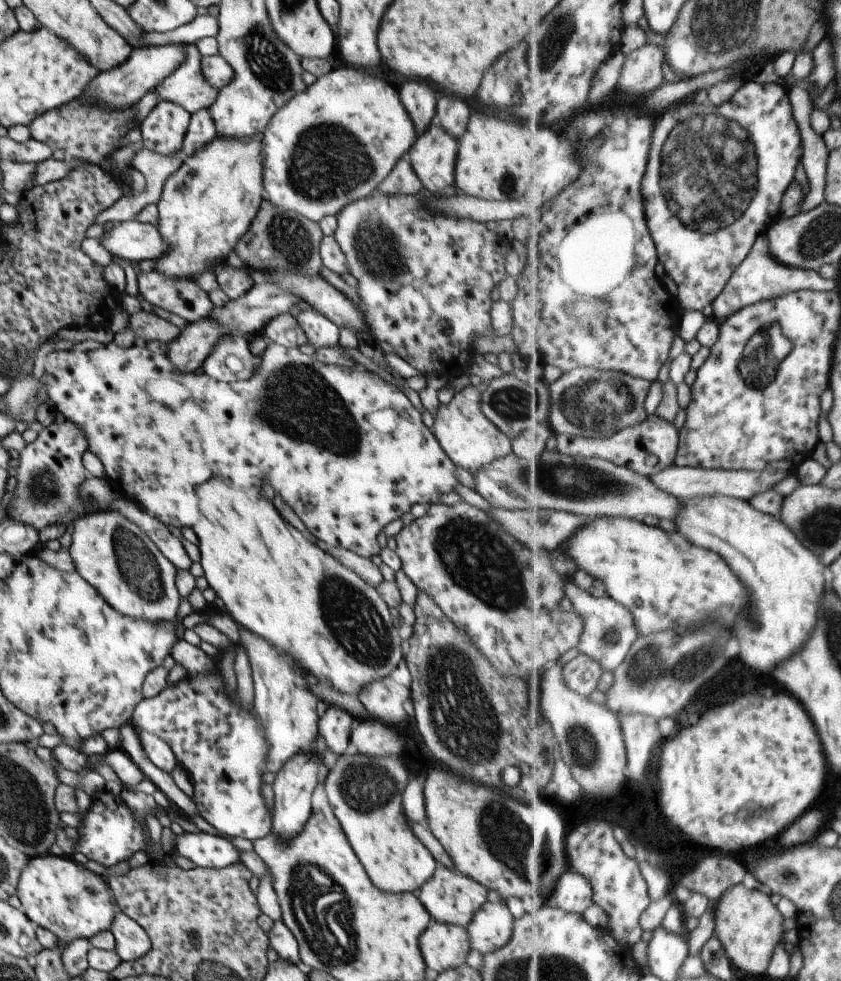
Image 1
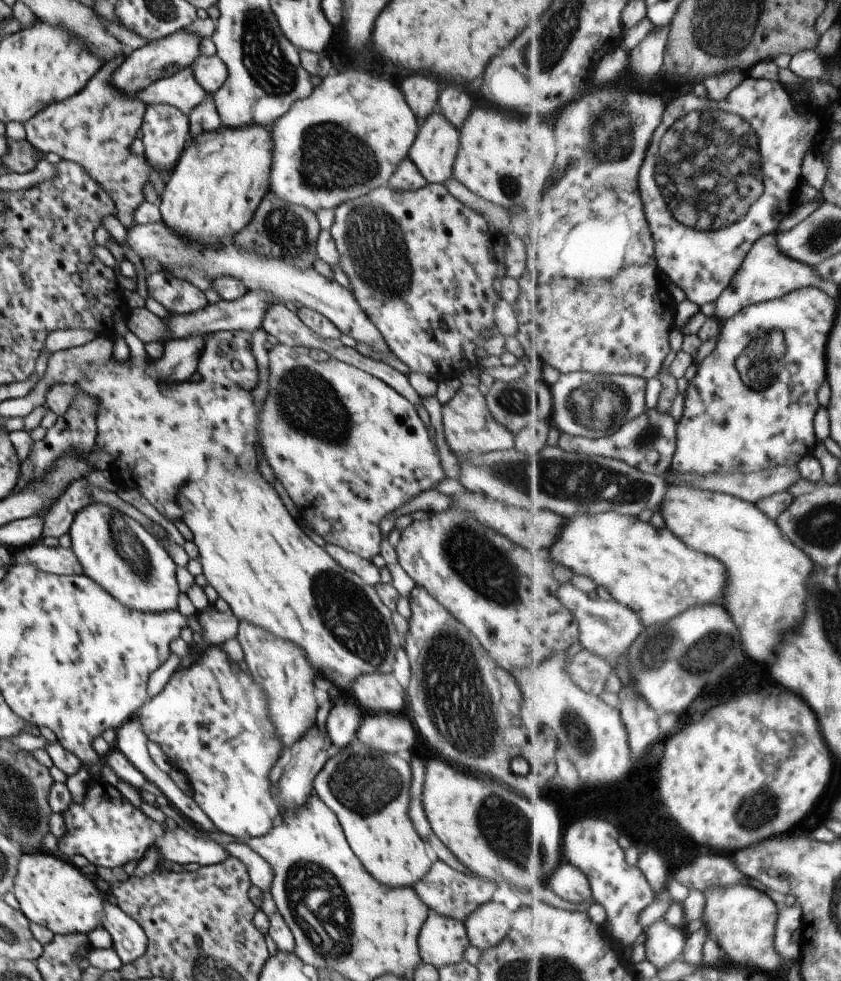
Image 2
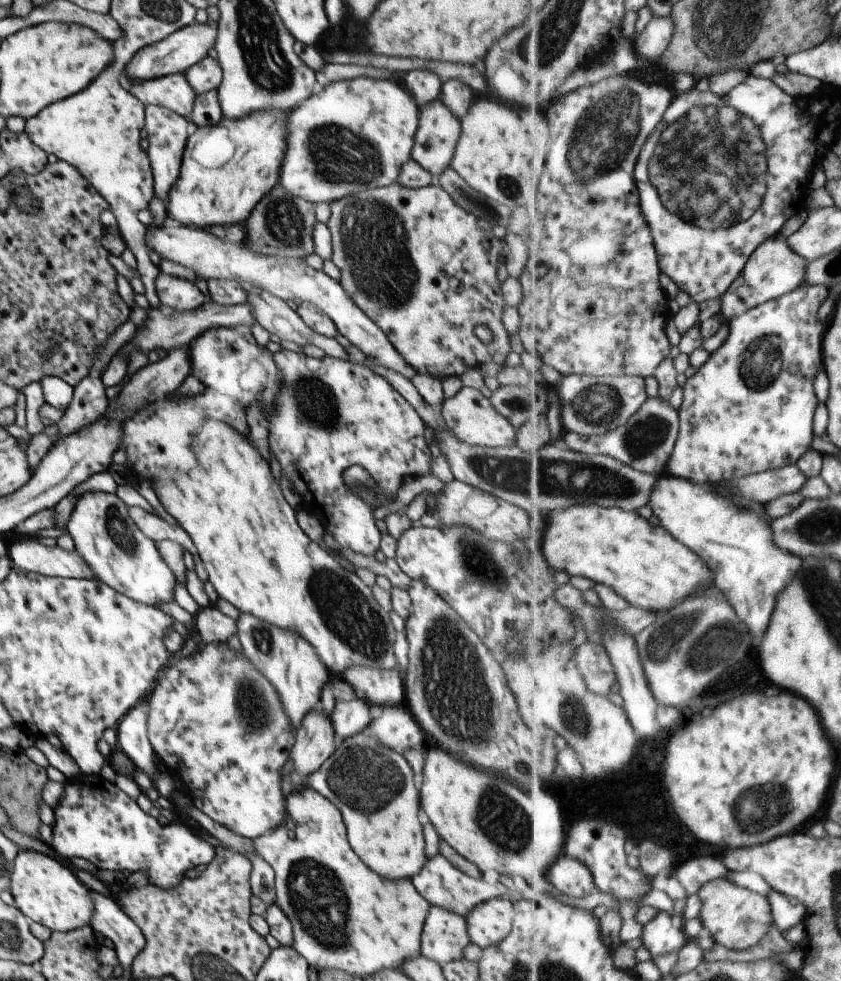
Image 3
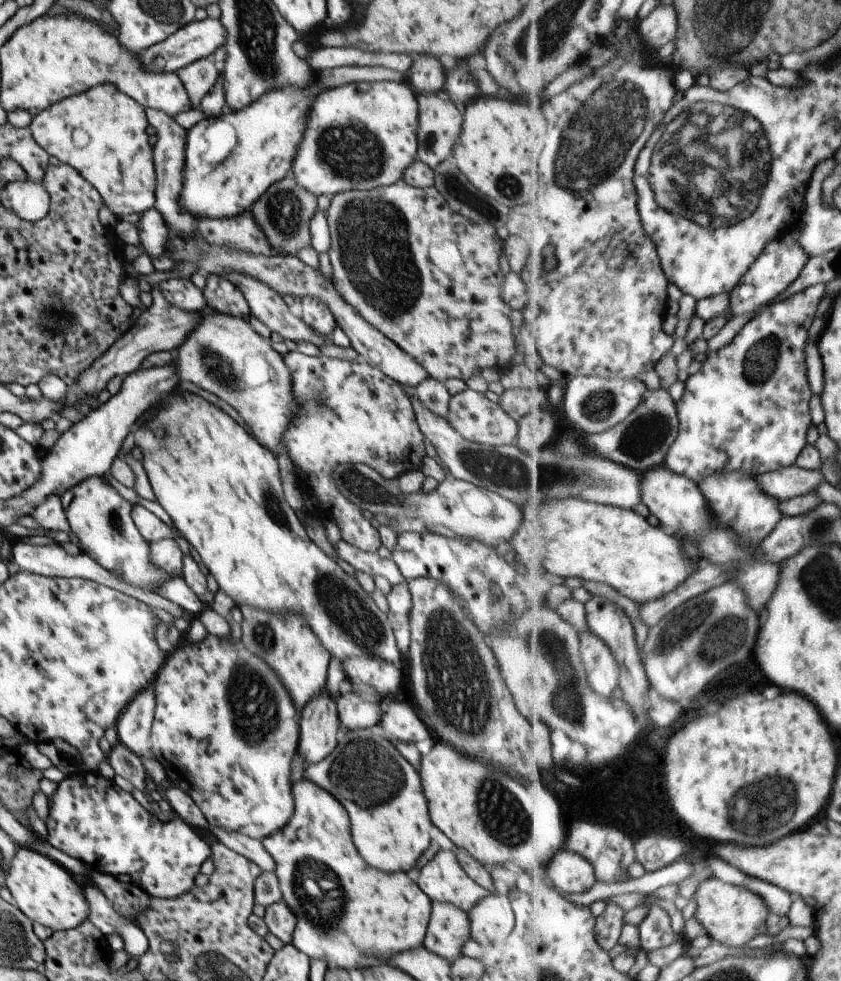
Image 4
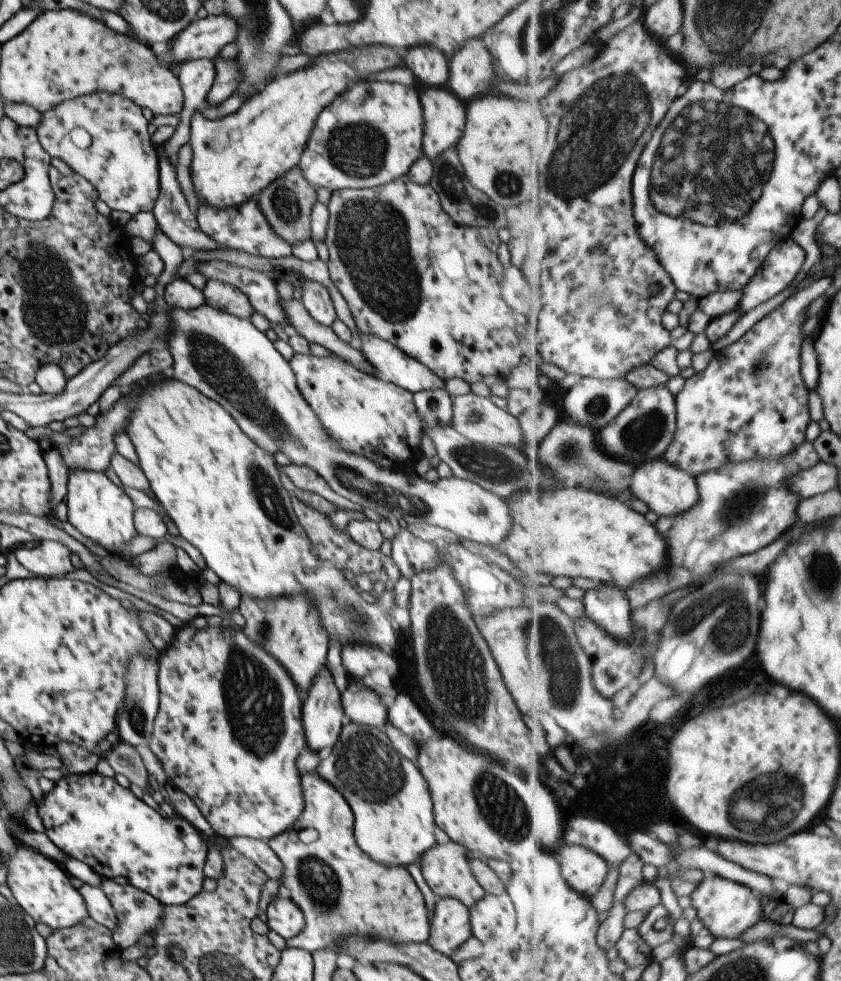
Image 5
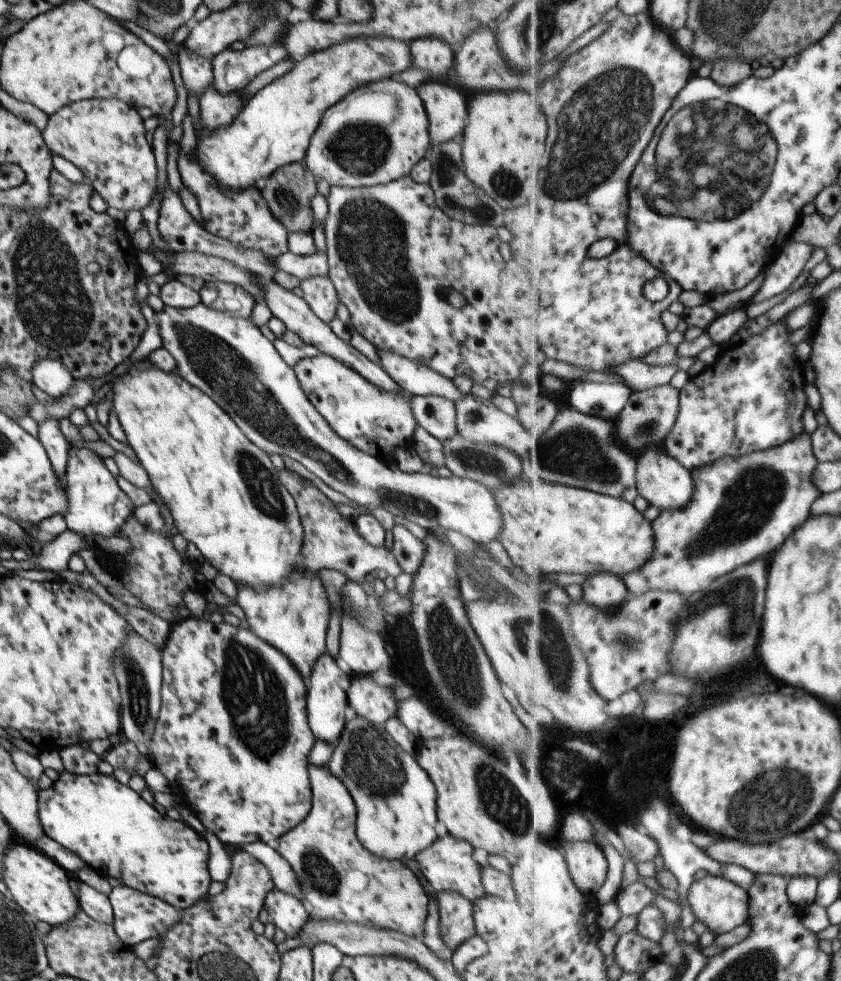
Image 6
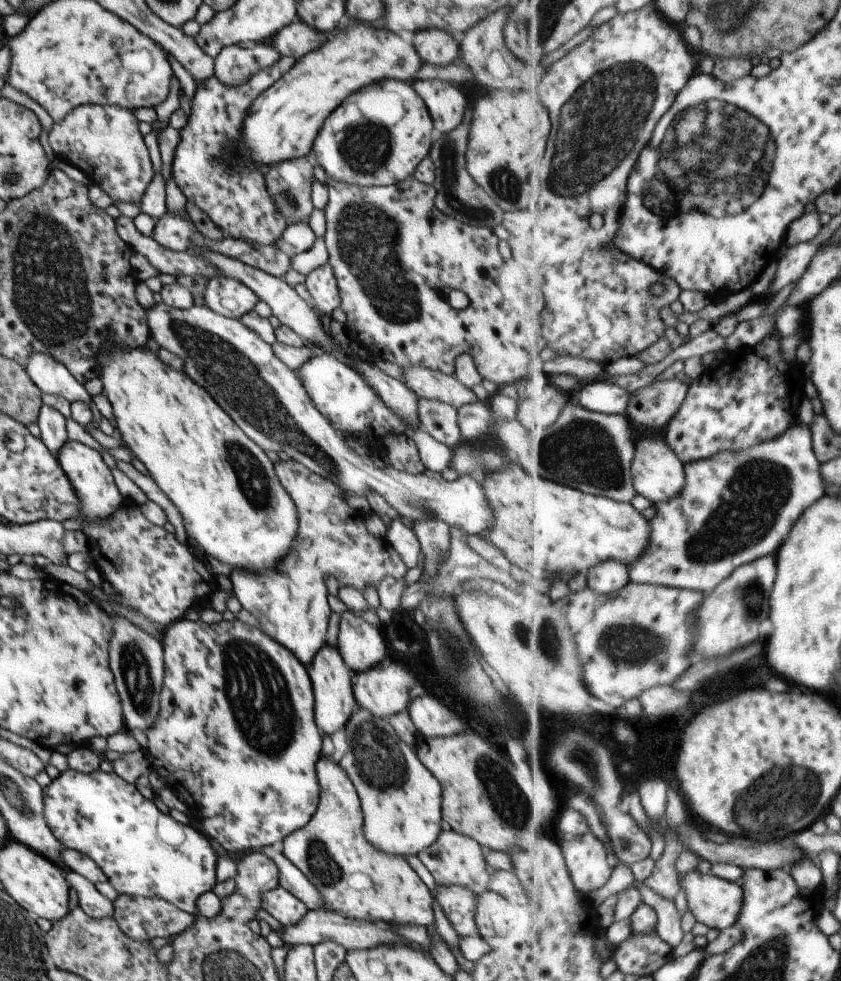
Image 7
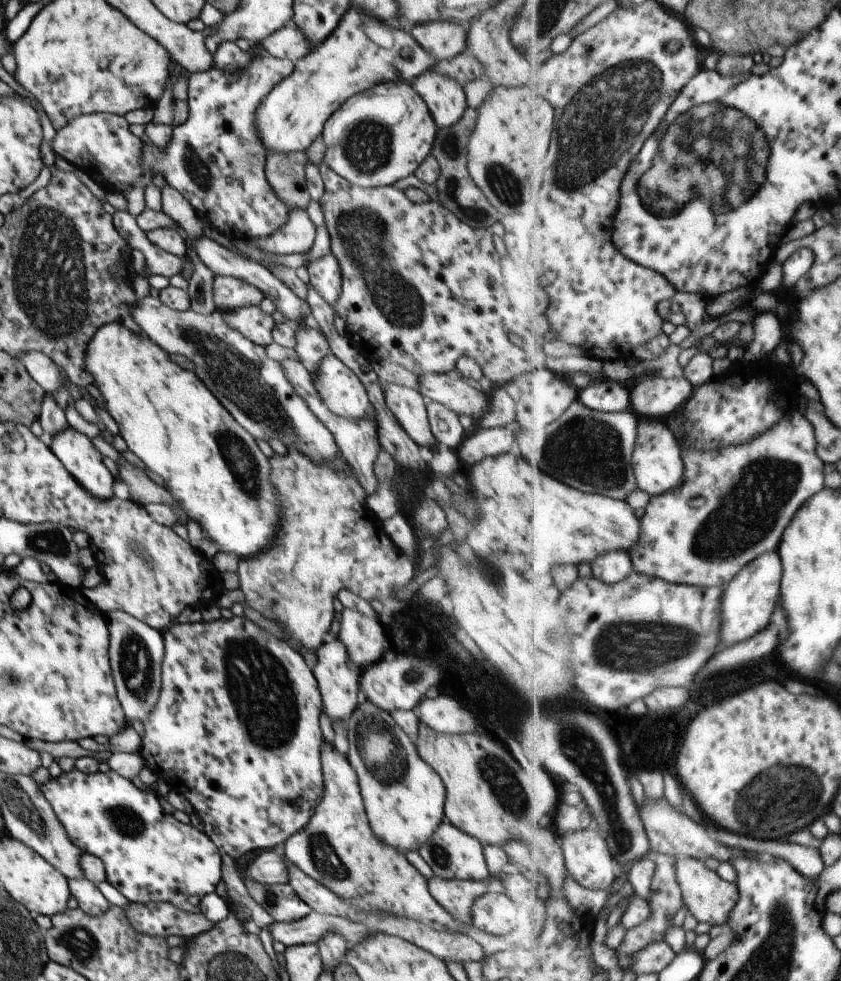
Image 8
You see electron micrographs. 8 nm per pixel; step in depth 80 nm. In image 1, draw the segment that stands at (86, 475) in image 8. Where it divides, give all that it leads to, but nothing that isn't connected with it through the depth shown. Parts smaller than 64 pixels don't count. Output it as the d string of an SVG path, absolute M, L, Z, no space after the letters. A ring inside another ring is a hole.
M113 509L95 510L77 517L69 528L68 553L77 574L117 612L160 623L175 622L180 596L175 586L176 568L149 537Z

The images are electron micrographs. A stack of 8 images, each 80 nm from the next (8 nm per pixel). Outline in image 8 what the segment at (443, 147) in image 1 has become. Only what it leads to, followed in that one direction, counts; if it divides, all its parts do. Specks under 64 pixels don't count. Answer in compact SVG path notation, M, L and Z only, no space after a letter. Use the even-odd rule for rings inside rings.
M431 69L413 79L411 86L426 104L437 127L454 125L467 107L462 86Z

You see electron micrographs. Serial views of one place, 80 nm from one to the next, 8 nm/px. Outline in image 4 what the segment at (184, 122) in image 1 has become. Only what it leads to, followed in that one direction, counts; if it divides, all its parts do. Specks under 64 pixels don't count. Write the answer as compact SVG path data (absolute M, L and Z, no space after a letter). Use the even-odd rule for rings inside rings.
M144 108L145 120L155 128L157 140L152 145L152 159L154 162L155 188L153 207L159 216L163 219L165 226L171 228L169 236L173 237L189 237L194 232L193 218L189 216L180 205L180 192L182 189L182 174L184 169L184 144L186 139L186 130L181 128L170 116L155 110L155 108Z

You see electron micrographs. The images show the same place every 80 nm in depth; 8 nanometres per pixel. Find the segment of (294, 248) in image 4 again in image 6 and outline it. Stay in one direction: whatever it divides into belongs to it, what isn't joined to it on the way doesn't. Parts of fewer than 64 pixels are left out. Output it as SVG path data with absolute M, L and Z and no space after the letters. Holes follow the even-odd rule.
M303 161L294 162L273 171L260 185L260 193L271 214L278 220L278 223L285 227L287 233L310 230L313 218L310 200L316 193L315 179Z

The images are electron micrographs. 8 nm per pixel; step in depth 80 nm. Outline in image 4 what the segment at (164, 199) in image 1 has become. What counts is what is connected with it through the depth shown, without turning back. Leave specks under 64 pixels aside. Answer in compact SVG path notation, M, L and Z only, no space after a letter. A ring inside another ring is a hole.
M321 84L305 88L275 88L239 112L199 120L186 130L180 205L193 216L229 218L247 208L268 186L290 170L297 152L305 116L313 104L313 92Z

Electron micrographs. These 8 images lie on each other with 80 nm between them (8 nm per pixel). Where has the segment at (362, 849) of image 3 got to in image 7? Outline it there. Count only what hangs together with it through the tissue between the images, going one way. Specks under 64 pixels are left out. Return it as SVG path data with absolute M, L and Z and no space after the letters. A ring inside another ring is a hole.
M355 704L344 724L347 751L337 764L347 773L353 783L362 812L364 837L377 850L395 856L419 854L437 838L441 822L441 785L416 757L413 749L399 740L399 735L388 723L387 718L373 716L368 710Z

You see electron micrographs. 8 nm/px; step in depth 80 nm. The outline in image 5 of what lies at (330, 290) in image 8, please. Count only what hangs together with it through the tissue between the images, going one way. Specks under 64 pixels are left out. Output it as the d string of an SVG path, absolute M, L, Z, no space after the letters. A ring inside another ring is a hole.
M307 279L302 284L300 300L305 307L306 313L313 320L316 320L319 324L331 326L336 316L325 285Z

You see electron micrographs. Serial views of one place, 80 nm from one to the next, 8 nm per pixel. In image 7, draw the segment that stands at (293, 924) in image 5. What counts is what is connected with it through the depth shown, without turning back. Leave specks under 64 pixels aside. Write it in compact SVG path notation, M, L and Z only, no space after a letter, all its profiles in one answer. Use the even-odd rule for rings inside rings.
M279 886L260 894L260 908L275 918L281 927L299 922L308 911L296 896Z

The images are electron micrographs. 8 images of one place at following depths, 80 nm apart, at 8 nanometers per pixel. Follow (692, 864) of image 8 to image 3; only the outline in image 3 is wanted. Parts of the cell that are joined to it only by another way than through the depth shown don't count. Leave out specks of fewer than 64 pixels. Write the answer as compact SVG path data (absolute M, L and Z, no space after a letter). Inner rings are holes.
M726 879L708 882L698 891L703 900L701 920L706 930L715 938L716 943L729 950L747 950L769 932L774 922L773 908L768 896L735 886Z

